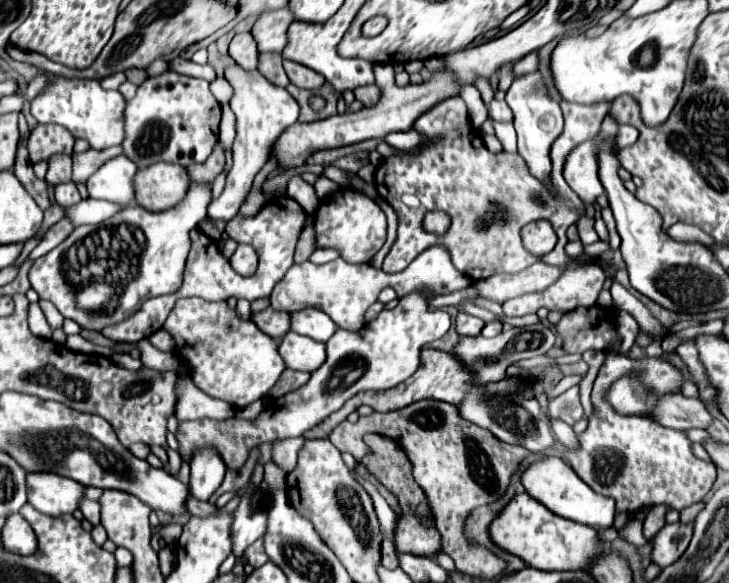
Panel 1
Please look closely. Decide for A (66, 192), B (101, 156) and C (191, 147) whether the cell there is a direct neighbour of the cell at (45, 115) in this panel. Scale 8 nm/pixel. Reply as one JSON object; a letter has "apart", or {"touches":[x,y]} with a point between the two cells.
{"A":"apart","B":{"touches":[105,148]},"C":{"touches":[123,123]}}

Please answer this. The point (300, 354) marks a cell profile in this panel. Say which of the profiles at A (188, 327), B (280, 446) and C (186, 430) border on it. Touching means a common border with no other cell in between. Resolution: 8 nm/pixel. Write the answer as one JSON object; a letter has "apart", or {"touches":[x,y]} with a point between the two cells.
{"A":{"touches":[281,355]},"B":"apart","C":{"touches":[325,359]}}

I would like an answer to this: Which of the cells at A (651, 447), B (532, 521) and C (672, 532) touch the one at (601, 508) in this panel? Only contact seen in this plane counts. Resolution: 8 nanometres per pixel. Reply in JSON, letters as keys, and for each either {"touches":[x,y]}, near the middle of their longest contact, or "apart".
{"A":{"touches":[589,485]},"B":{"touches":[560,515]},"C":"apart"}

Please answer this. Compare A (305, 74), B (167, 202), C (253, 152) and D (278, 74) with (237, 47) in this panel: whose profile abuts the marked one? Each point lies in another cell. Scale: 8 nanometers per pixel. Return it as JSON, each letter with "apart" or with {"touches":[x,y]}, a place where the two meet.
{"A":"apart","B":"apart","C":{"touches":[245,69]},"D":{"touches":[258,60]}}

